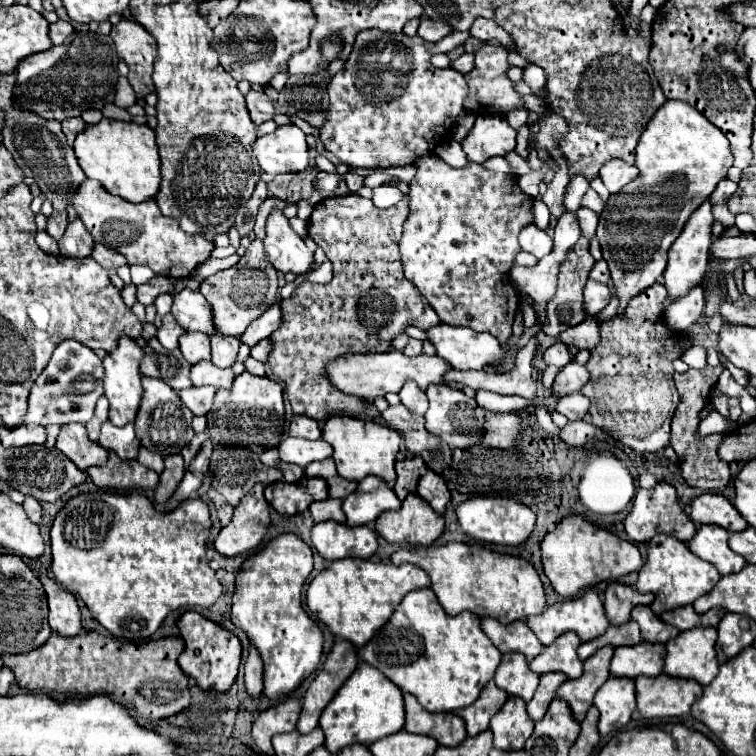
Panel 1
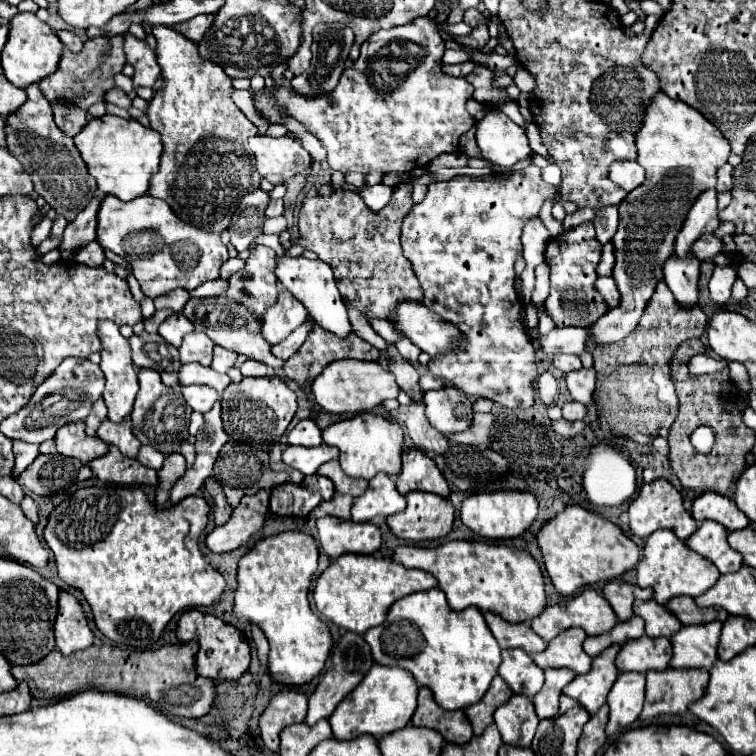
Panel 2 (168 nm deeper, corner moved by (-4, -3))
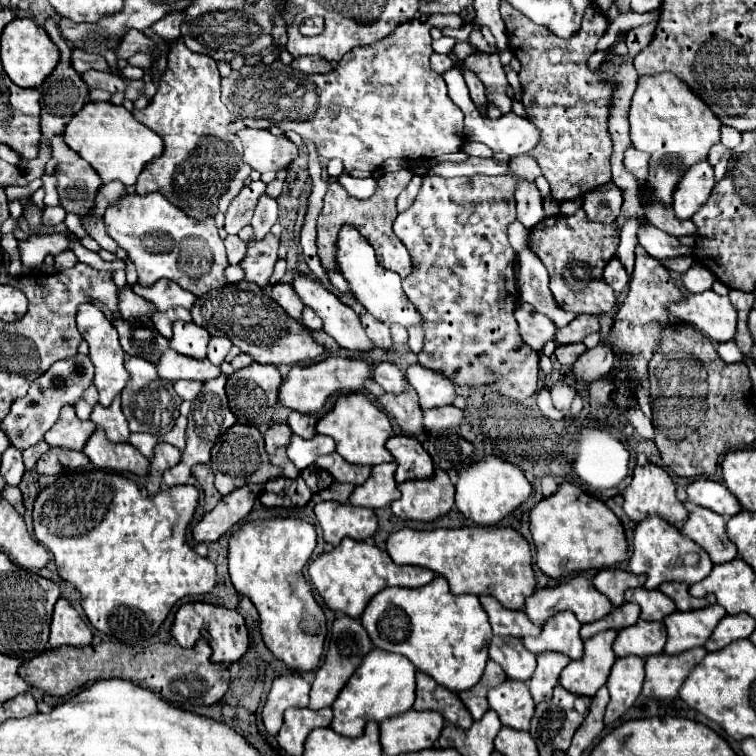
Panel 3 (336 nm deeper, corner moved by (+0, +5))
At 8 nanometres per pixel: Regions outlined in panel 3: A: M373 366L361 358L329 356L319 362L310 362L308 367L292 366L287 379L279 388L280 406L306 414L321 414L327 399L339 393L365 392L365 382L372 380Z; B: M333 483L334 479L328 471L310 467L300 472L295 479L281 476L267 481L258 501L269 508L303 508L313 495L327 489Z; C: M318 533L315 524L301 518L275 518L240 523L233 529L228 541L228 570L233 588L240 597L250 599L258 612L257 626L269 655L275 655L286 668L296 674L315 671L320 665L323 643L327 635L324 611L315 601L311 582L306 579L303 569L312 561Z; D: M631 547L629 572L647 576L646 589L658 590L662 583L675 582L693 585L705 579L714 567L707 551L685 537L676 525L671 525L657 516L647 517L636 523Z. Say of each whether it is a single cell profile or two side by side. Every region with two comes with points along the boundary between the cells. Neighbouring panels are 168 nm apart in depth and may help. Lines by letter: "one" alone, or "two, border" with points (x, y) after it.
A: one
B: one
C: one
D: one

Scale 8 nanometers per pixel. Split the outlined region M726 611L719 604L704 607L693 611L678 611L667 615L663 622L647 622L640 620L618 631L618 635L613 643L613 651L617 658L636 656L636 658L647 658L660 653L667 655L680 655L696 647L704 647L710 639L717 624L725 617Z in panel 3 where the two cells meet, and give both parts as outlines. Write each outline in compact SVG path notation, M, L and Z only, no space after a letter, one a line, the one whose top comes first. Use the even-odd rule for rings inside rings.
M719 604L693 611L678 611L667 615L662 622L668 634L664 653L680 655L696 647L704 647L726 611Z
M640 620L618 631L612 649L617 658L636 656L645 659L663 653L667 639L664 623Z

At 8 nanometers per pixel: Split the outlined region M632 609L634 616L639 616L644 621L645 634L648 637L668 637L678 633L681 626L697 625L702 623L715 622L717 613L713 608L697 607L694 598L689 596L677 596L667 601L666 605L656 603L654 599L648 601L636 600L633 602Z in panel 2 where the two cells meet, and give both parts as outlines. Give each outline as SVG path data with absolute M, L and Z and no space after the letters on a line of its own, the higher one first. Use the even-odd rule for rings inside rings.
M677 596L669 599L666 608L676 616L676 619L679 619L682 626L715 622L717 620L715 609L697 607L694 598L689 596Z
M654 599L648 601L636 600L632 609L634 616L639 616L644 621L645 634L648 637L668 637L678 633L681 629L681 622L676 616L668 611L666 605L656 603Z

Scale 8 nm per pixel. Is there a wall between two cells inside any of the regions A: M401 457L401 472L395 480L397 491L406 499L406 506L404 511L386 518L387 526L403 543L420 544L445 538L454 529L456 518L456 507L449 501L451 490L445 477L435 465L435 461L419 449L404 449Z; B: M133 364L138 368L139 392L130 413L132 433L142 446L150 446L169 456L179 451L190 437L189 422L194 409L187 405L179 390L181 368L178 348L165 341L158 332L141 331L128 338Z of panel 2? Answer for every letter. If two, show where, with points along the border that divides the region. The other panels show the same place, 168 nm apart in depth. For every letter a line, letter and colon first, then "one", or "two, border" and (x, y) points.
A: two, border (404, 496), (410, 490), (424, 490), (448, 498)
B: two, border (138, 368), (153, 369), (167, 386), (178, 389)

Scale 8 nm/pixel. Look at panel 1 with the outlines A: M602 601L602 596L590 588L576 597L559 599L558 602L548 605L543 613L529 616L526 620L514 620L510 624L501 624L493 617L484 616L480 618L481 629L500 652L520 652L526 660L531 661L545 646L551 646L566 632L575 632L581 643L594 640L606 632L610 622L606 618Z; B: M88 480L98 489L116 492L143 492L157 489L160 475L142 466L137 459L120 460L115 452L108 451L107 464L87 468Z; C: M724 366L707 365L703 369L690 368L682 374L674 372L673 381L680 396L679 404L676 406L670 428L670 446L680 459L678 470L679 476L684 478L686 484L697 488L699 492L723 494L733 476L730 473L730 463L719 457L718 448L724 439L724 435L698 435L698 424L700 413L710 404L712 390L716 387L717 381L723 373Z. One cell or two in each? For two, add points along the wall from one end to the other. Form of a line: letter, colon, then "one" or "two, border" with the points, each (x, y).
A: two, border (526, 620), (529, 629), (543, 647)
B: one
C: one

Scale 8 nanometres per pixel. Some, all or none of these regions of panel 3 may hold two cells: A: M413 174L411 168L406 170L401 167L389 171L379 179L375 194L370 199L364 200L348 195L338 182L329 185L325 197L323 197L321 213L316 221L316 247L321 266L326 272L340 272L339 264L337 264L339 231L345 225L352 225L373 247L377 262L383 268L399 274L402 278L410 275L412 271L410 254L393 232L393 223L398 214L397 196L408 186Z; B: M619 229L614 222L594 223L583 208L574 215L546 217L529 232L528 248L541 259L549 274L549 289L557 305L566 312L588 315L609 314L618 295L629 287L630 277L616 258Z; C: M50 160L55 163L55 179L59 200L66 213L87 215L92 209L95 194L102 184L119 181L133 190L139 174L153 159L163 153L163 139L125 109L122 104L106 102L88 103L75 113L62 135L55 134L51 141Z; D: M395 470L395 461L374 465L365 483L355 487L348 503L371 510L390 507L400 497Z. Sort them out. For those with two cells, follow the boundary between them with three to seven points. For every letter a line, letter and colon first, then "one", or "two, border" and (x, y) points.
A: one
B: two, border (615, 257), (603, 267), (601, 274), (603, 281), (616, 296)
C: two, border (62, 135), (64, 142), (94, 170), (102, 183)
D: one

